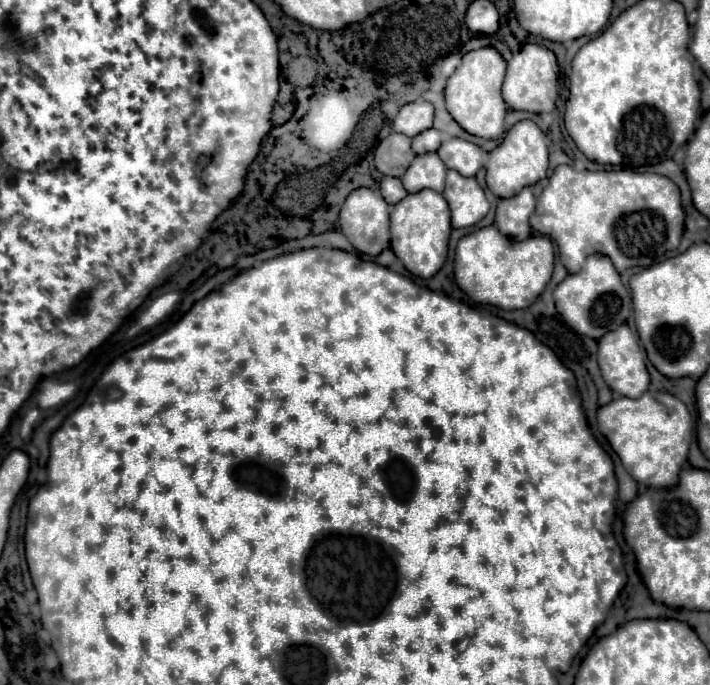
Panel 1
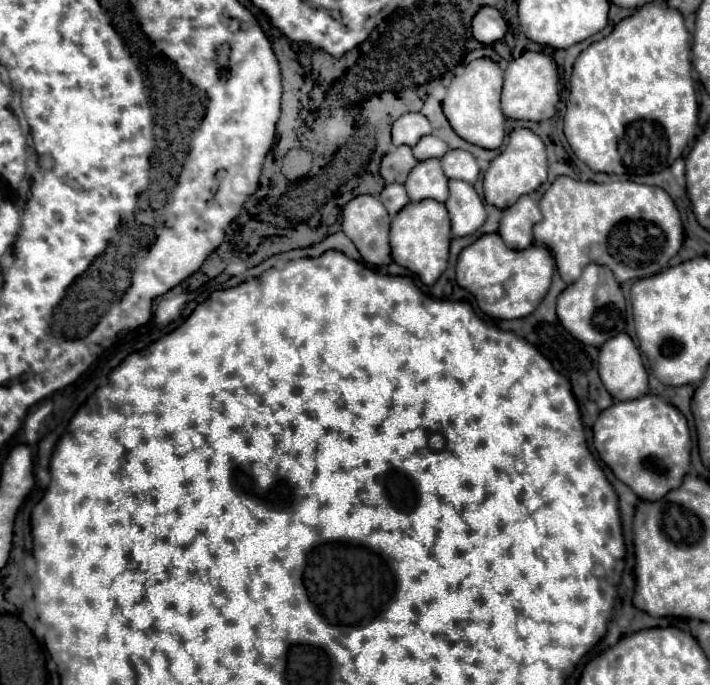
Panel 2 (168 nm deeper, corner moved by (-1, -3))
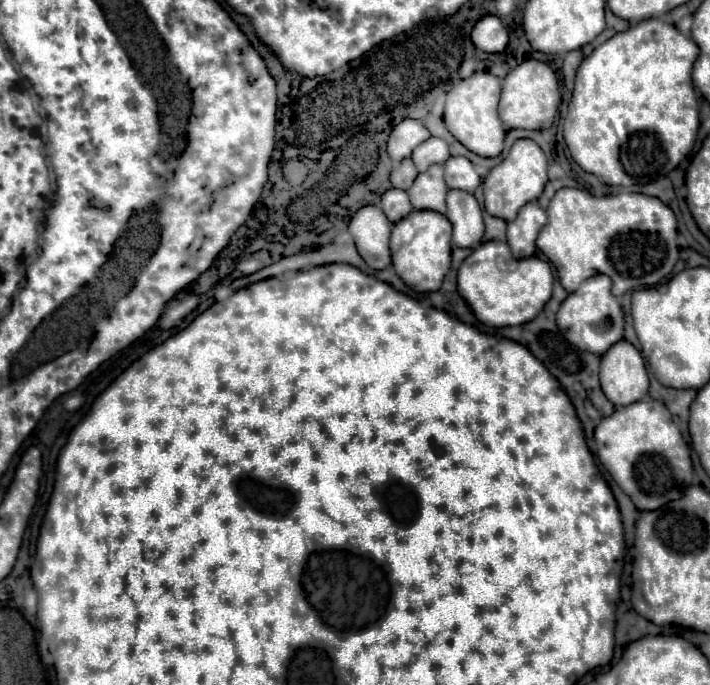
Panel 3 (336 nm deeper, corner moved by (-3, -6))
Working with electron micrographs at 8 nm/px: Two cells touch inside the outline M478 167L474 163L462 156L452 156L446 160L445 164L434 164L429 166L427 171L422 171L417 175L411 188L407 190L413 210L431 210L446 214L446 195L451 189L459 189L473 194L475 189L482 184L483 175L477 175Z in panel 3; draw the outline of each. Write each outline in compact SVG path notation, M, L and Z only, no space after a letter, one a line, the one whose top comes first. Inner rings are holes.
M452 156L444 164L444 178L448 189L459 189L473 194L482 184L483 175L477 175L478 167L462 156Z
M434 164L417 175L407 194L413 210L446 214L446 195L449 190L444 178L444 164Z

